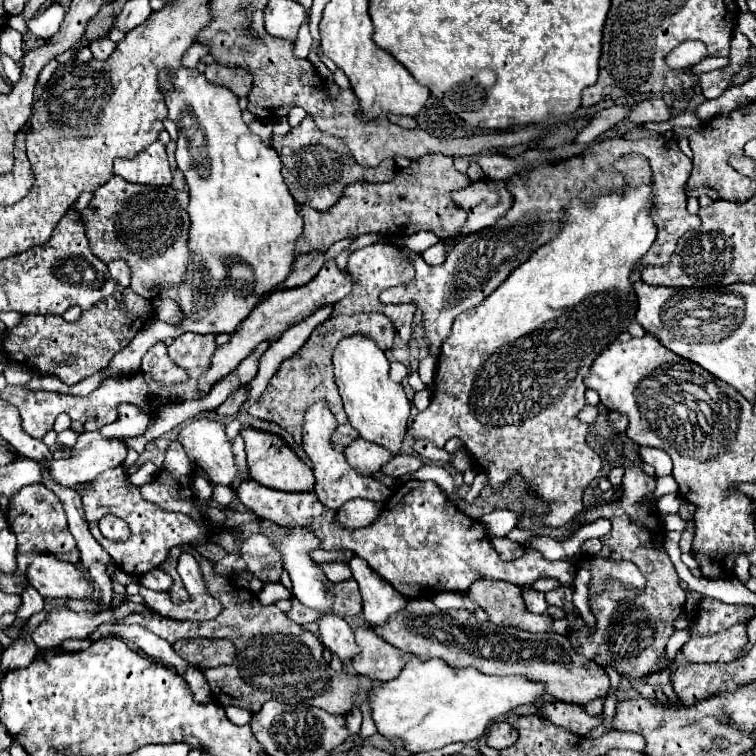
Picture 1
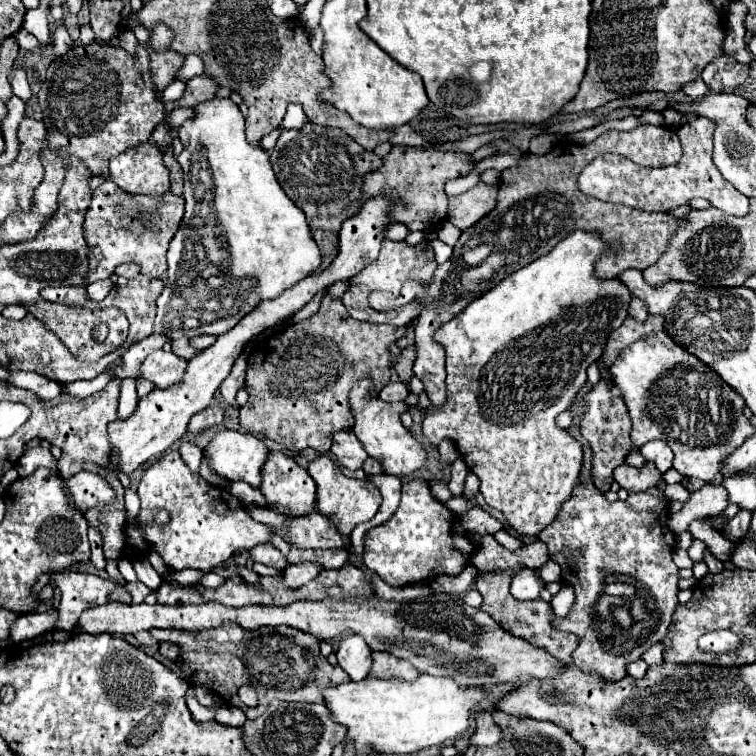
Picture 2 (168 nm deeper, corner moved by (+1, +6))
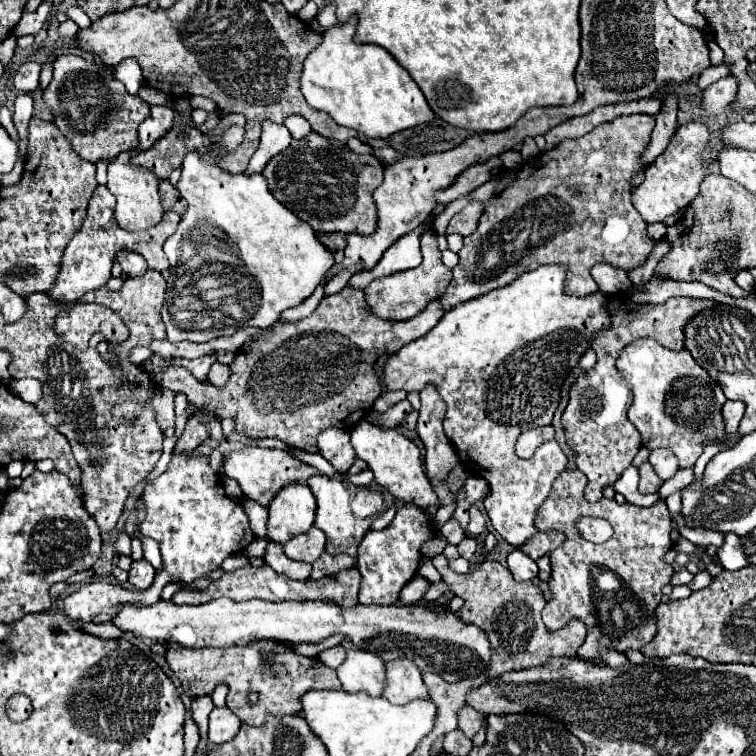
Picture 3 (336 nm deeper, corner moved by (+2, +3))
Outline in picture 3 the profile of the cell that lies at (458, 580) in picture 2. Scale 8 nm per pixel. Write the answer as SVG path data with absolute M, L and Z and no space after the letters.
M439 581L439 583L433 583L427 591L425 591L425 595L423 595L423 601L435 601L437 597L441 597L443 593L447 593L449 591L449 587L443 583L443 581Z

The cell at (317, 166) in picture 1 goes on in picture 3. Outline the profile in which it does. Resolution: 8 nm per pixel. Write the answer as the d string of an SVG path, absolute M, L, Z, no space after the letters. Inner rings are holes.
M309 133L299 141L291 141L291 145L275 155L267 167L263 169L263 177L267 177L271 195L291 209L297 217L307 221L317 233L359 233L369 235L377 229L377 207L373 201L373 191L383 181L383 165L373 155L357 155L345 143L325 139L317 133ZM319 143L327 143L323 151L319 151Z

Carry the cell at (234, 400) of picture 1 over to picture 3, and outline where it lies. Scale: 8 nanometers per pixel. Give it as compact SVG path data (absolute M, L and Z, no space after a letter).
M191 417L187 421L187 427L185 427L185 433L183 437L177 441L175 449L173 449L173 455L187 455L191 453L195 447L199 447L205 439L209 437L209 431L203 423L199 423L195 417Z

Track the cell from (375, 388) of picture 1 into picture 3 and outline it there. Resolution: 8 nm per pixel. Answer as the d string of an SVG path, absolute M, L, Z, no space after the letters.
M361 421L351 431L351 443L357 457L361 457L369 465L369 469L375 473L375 481L381 487L385 487L395 499L399 499L401 503L413 503L419 509L427 509L429 505L435 505L435 507L439 505L437 495L433 493L431 483L423 473L423 461L417 445L407 437L403 437L399 431L393 431L393 429L383 431L371 425L369 421Z

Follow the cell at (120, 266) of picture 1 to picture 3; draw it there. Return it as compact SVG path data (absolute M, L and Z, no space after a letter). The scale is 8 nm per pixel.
M121 249L121 253L117 255L117 261L119 261L121 269L123 269L123 275L127 275L127 277L139 277L139 275L143 275L147 271L147 263L135 251Z

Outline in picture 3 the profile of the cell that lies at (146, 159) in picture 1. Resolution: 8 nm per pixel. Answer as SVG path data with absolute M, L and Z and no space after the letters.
M127 153L117 155L111 163L109 163L109 181L107 181L107 189L111 191L111 195L115 195L117 199L117 207L115 207L115 219L121 225L121 229L129 229L129 231L143 231L149 229L153 225L157 225L163 217L163 207L161 207L161 199L159 199L159 179L149 173L143 167L135 167L129 161L131 157Z

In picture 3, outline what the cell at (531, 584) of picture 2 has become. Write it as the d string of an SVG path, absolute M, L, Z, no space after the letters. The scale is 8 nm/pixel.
M519 549L507 555L507 567L513 573L515 581L531 581L533 577L537 577L537 563Z

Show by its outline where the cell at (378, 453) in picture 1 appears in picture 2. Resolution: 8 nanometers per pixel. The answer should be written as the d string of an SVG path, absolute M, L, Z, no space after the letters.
M342 430L334 434L334 444L332 444L332 454L336 460L348 468L348 470L358 470L362 468L364 460L368 458L362 442L354 436L352 430Z

